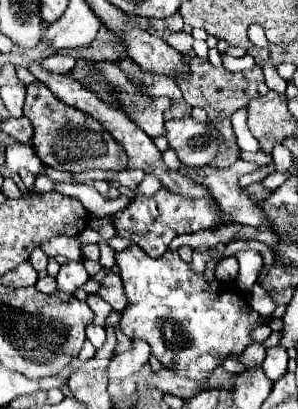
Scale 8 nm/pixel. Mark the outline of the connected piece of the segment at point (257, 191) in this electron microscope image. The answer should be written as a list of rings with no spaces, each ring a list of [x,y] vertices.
[[[259,182],[244,187],[243,190],[254,202],[267,199],[270,196],[270,193],[272,192],[268,189],[265,189],[263,185]]]

